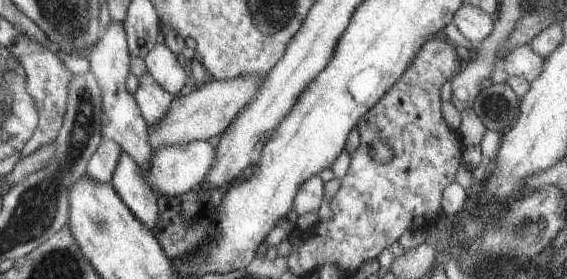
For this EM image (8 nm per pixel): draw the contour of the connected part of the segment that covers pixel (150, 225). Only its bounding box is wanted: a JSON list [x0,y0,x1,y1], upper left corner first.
[111,150,159,232]

